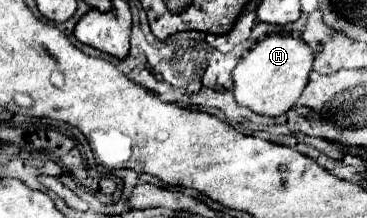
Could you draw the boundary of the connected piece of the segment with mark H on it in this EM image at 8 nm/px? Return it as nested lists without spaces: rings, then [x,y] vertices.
[[[279,34],[267,36],[265,40],[257,42],[253,52],[249,50],[249,54],[237,62],[233,70],[233,96],[237,104],[249,108],[255,114],[281,116],[295,106],[307,84],[311,66],[313,52],[301,38]]]

